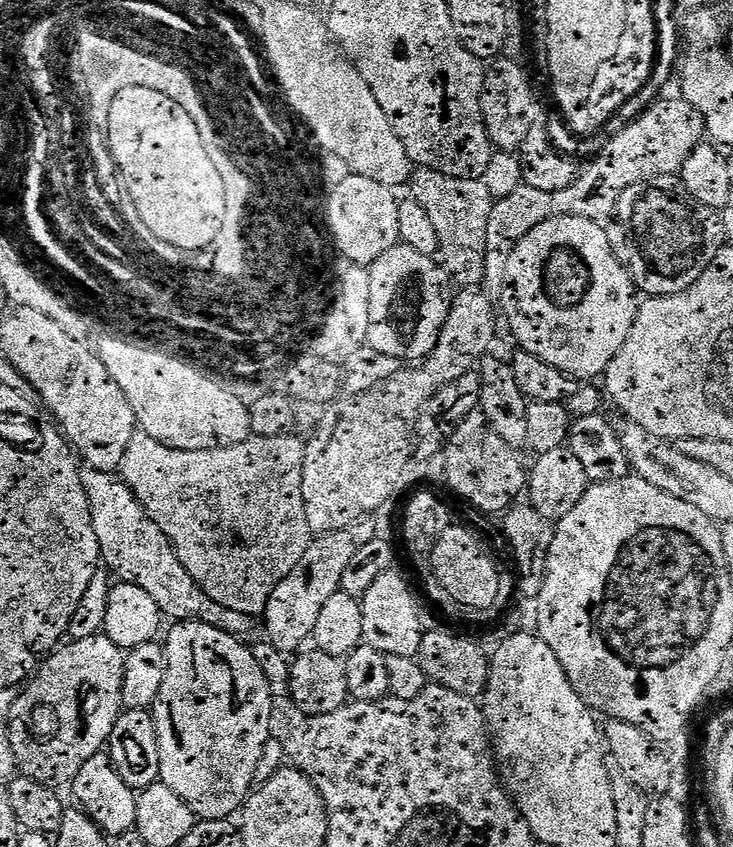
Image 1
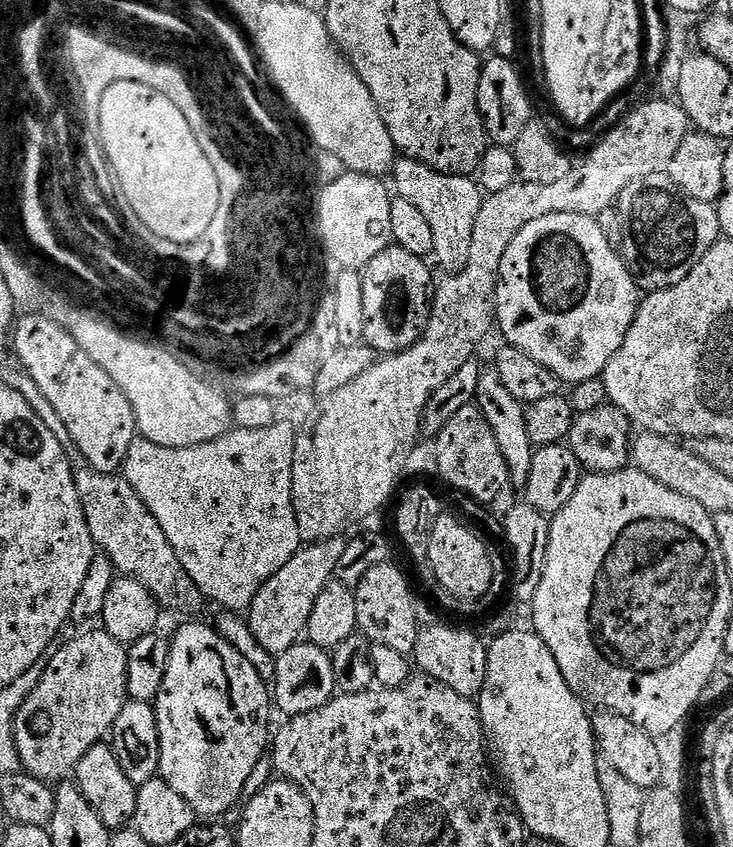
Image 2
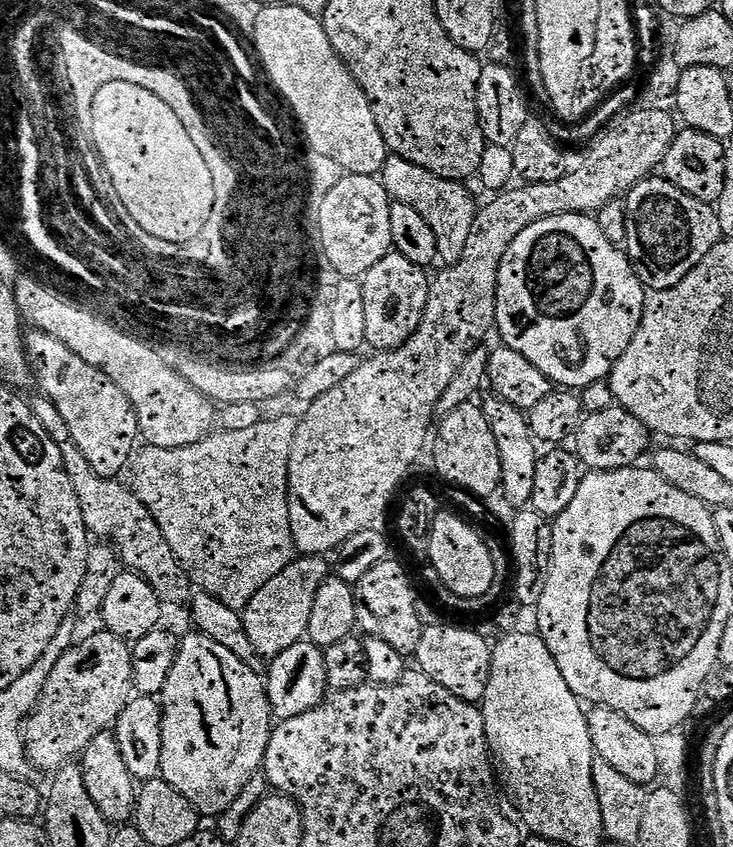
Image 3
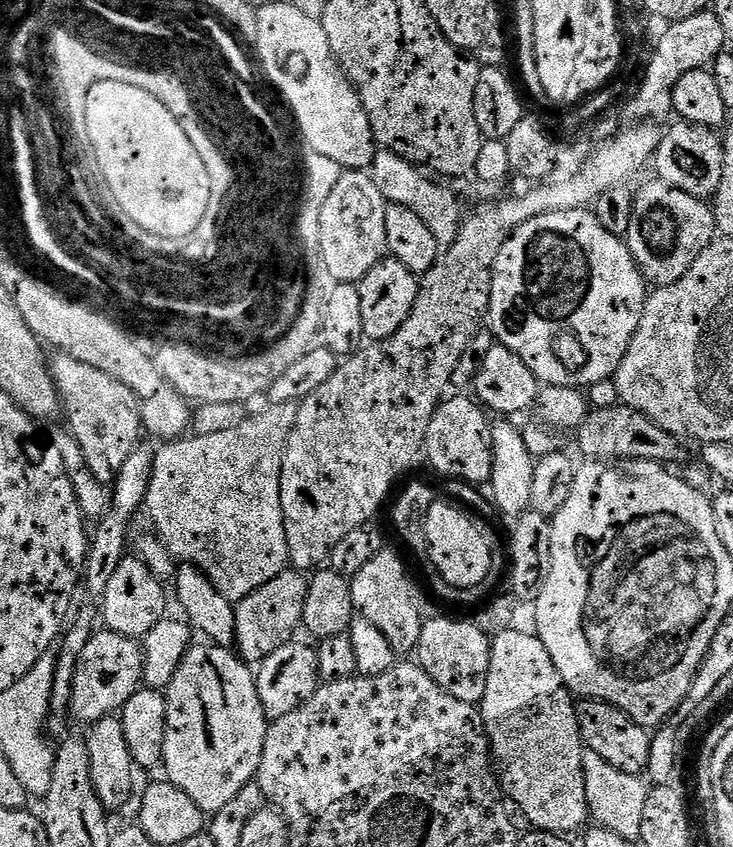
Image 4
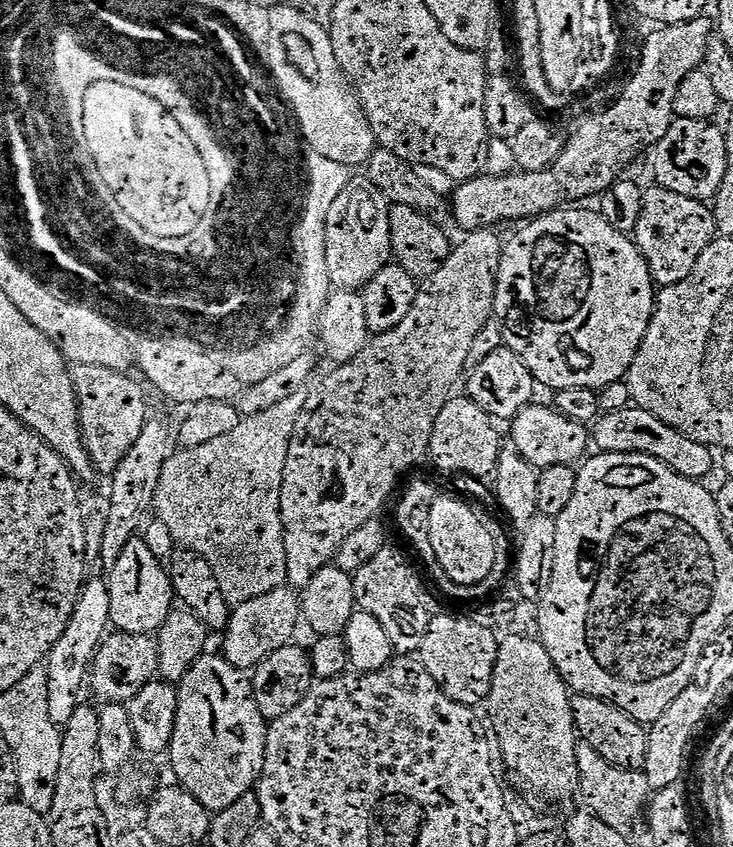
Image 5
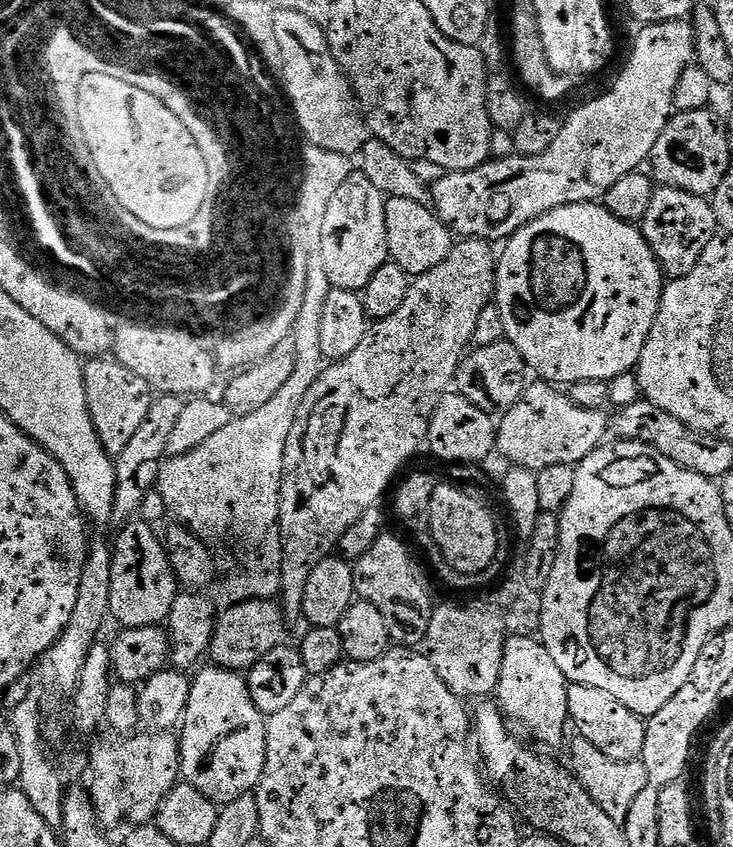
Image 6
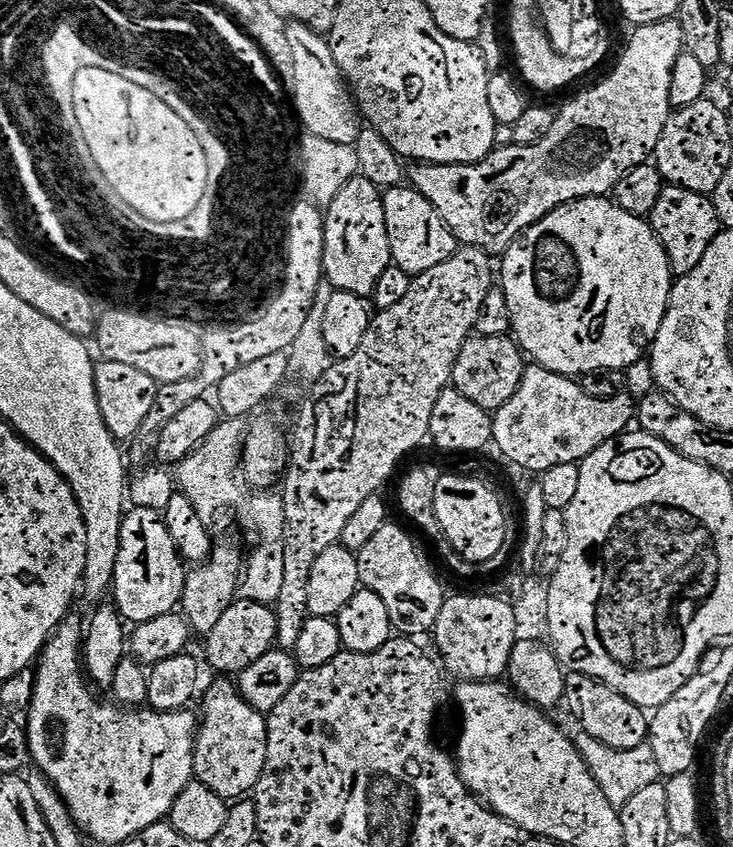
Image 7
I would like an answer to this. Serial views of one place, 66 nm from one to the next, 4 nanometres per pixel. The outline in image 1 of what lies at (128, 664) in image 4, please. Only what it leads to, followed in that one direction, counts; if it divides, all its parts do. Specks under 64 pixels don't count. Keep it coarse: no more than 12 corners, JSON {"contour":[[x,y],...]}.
{"contour":[[57,647],[8,716],[21,776],[60,790],[105,751],[125,651]]}

